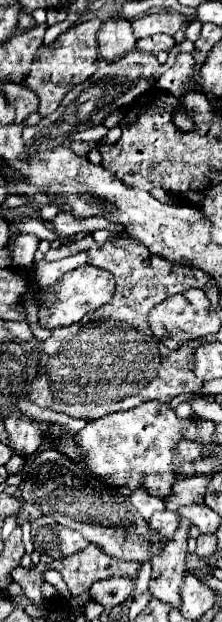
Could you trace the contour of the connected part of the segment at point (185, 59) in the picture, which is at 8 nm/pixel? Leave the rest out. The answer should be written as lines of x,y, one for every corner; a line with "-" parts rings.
182,52
178,58
180,60
176,60
174,66
168,68
156,82
156,88
170,92
176,98
180,98
188,90
198,90
198,82
190,80
188,76
188,72
192,72
192,54

